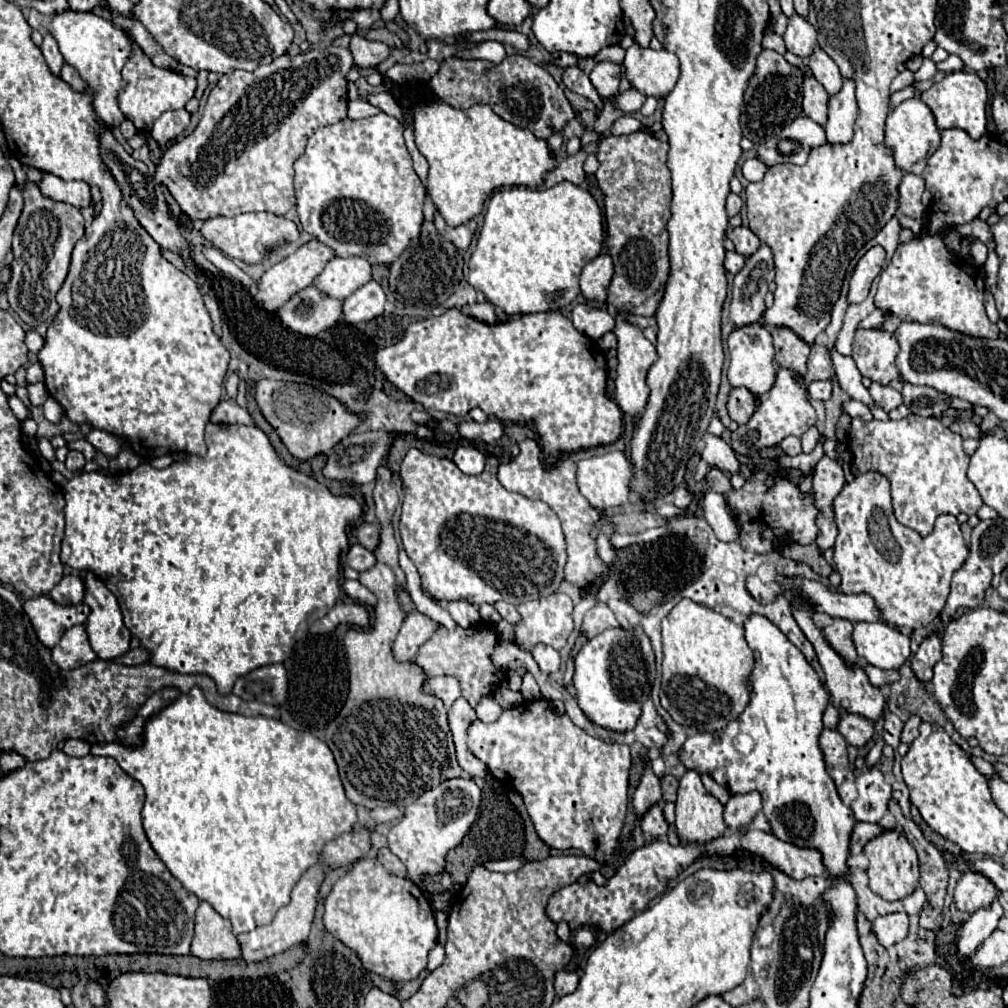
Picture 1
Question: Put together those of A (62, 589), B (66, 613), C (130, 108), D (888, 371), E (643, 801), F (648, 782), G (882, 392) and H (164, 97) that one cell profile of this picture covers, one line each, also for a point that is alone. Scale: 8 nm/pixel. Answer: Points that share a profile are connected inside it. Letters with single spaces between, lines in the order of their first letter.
A
B
C H
D
E F
G

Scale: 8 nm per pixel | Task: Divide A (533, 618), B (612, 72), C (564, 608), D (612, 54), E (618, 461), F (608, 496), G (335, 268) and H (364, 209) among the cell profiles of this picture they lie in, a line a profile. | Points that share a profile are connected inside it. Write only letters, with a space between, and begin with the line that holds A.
A C
B
D
E F
G
H

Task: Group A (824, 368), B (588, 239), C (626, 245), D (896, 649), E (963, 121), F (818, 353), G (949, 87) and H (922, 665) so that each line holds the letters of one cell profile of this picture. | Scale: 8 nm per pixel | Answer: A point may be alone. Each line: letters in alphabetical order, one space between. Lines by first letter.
A F
B
C
D
E G
H

